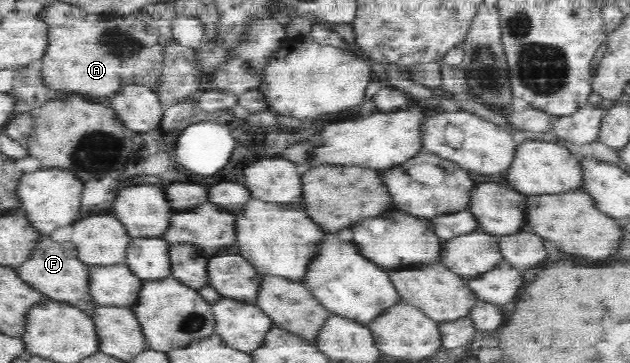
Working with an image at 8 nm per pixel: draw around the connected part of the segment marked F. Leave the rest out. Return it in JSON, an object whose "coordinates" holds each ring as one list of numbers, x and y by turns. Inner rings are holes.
{"coordinates":[[48,238,38,241,29,258,16,270,31,287,44,293,49,300,67,302,81,310,91,311,97,306,92,296,91,270,92,266,81,261,77,246,71,242,54,242]]}

